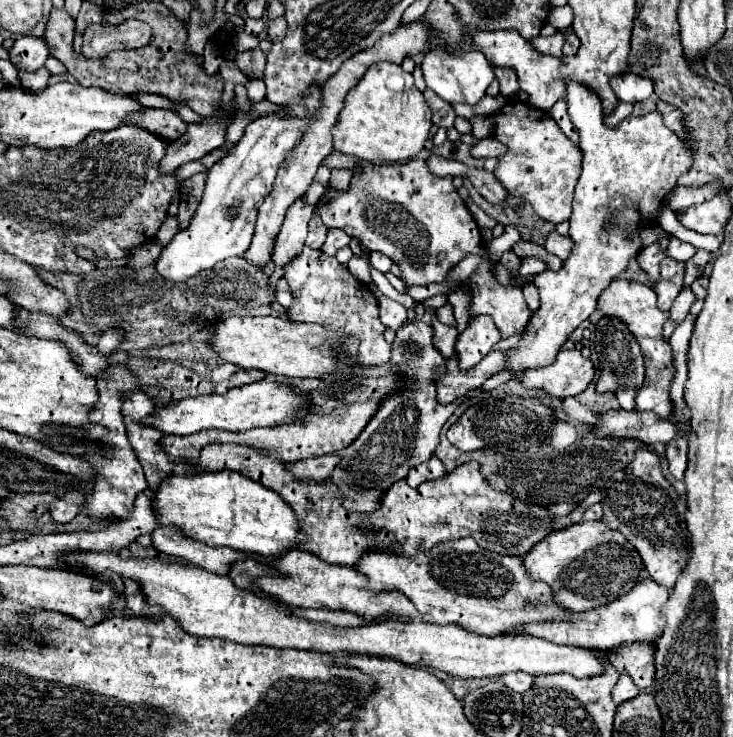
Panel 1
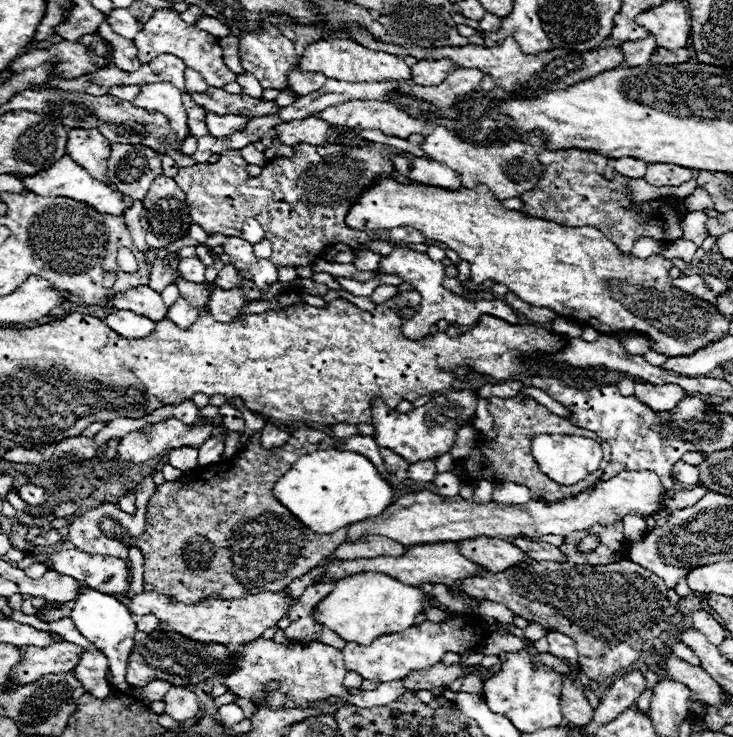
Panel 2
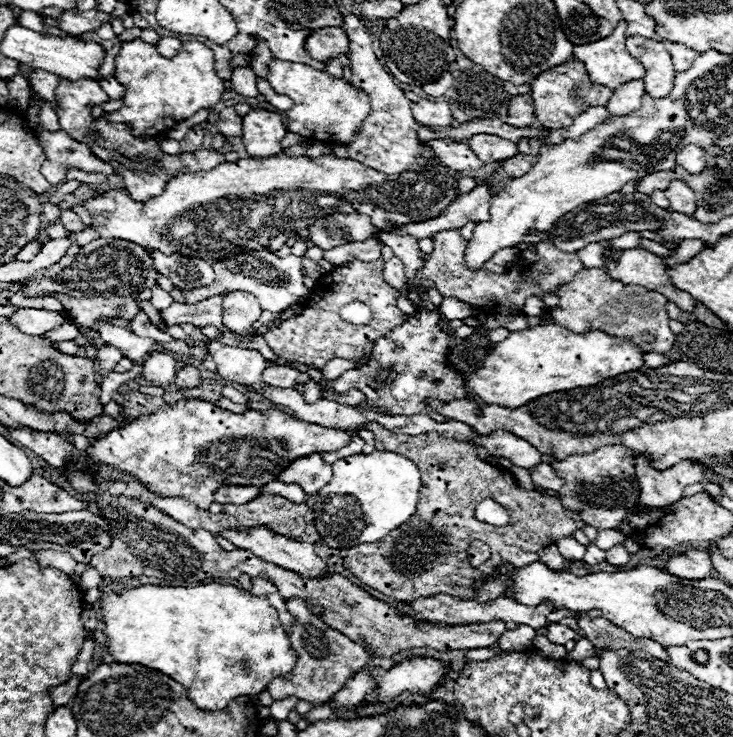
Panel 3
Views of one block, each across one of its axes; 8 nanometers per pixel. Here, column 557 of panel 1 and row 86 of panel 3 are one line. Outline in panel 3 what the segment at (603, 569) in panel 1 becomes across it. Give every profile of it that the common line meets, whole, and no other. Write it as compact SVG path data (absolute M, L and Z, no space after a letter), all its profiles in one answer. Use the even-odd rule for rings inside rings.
M568 60L554 68L554 72L542 72L532 82L532 100L536 104L536 120L544 128L562 128L570 126L578 114L594 104L608 104L612 96L610 88L592 84L580 60Z

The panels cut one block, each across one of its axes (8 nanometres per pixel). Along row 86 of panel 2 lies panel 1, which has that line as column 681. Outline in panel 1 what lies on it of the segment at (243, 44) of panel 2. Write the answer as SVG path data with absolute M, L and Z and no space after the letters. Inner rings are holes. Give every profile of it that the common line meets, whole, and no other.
M664 258L660 262L660 282L656 284L660 310L668 310L682 288L684 288L684 264L672 258Z

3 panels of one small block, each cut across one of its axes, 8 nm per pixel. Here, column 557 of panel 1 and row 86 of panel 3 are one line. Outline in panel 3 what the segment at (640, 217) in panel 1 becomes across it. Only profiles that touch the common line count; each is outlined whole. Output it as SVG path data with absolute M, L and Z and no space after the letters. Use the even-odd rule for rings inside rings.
M272 60L268 68L270 72L266 80L274 88L274 92L286 94L294 102L294 106L285 112L288 132L310 138L312 142L348 146L354 138L354 132L360 128L362 120L366 120L366 116L370 114L370 98L342 78L334 78L328 72L314 70L306 64L282 60Z

